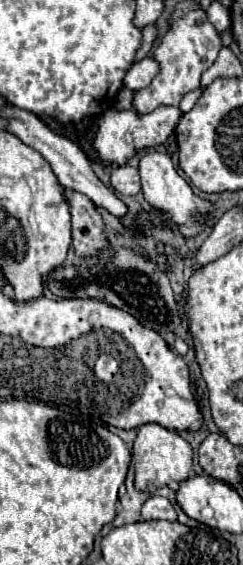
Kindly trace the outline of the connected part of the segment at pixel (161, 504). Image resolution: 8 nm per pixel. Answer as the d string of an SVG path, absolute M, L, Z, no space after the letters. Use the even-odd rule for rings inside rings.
M150 496L142 506L142 518L144 520L176 520L174 506L168 502L168 498L162 496Z

